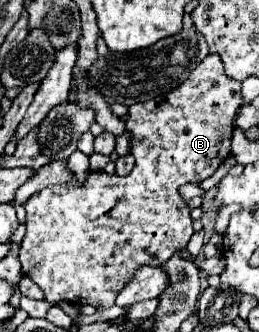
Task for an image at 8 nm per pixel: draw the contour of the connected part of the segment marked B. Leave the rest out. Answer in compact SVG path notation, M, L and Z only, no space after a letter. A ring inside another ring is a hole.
M208 54L190 76L170 94L130 106L126 132L130 134L130 154L136 158L134 170L120 178L120 184L102 184L102 172L88 172L86 182L54 184L32 194L26 202L26 236L19 250L23 274L36 282L48 302L90 304L96 312L114 306L120 288L134 276L138 266L160 266L192 236L188 204L180 198L180 186L202 182L212 176L230 156L234 120L242 108L240 82L226 76L218 54Z

